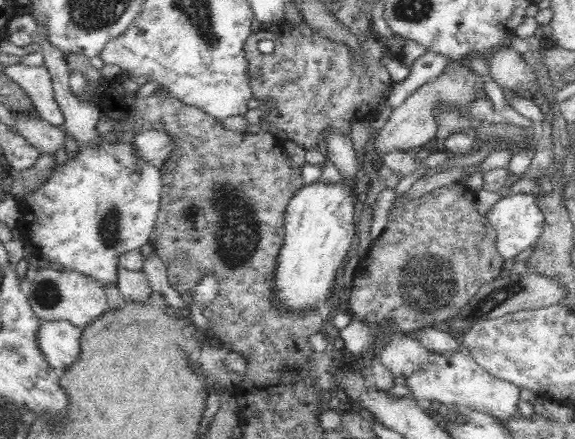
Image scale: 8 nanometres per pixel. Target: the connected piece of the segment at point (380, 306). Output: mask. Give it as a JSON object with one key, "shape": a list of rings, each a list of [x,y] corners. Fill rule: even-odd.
{"shape":[[[455,182],[435,188],[419,198],[399,203],[390,212],[385,230],[381,233],[379,238],[372,241],[369,252],[361,262],[359,262],[353,275],[352,289],[348,300],[348,311],[353,316],[353,319],[371,323],[390,320],[397,331],[407,333],[412,330],[415,331],[417,328],[425,326],[425,324],[444,327],[447,321],[452,316],[455,316],[455,314],[465,306],[467,300],[470,300],[471,297],[475,296],[484,284],[491,283],[499,277],[502,272],[504,258],[501,256],[498,248],[495,248],[495,232],[493,232],[493,228],[491,228],[490,220],[479,214],[475,207],[475,202],[476,192],[472,191],[469,187],[461,186]],[[483,260],[485,260],[485,262],[489,260],[489,266],[487,266],[487,268],[479,268],[479,266],[483,266]]]}

